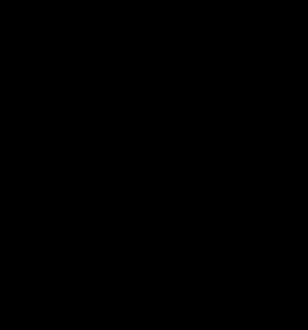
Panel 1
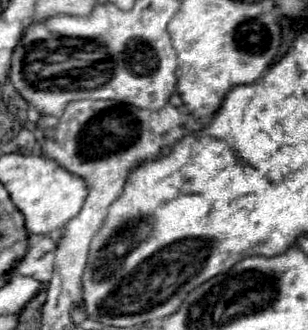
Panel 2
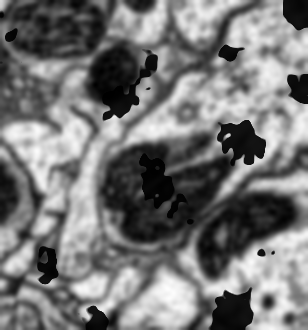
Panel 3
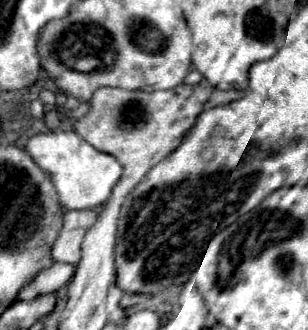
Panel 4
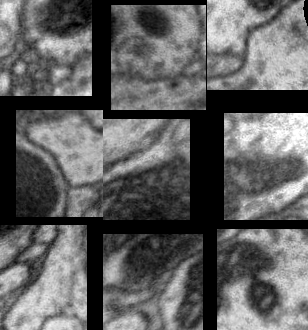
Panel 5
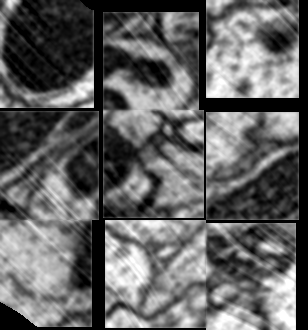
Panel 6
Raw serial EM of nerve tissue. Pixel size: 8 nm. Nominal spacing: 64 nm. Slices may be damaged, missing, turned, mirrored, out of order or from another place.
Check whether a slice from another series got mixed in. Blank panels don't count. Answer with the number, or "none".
none

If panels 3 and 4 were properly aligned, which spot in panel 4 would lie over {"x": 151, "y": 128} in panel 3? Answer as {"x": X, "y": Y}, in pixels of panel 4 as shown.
{"x": 172, "y": 169}

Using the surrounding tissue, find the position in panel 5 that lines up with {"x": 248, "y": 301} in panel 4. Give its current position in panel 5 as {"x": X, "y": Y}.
{"x": 226, "y": 326}

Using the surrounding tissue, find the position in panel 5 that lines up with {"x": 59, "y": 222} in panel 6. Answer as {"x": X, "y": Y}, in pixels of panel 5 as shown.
{"x": 266, "y": 120}

